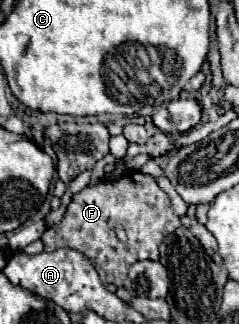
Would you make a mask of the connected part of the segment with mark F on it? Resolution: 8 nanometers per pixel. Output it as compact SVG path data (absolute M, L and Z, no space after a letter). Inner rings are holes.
M131 170L131 178L125 174L119 180L101 180L99 184L85 186L81 192L77 192L67 206L63 220L47 228L41 240L47 252L65 246L77 248L77 240L85 240L77 250L93 262L103 284L123 287L129 266L137 260L159 260L159 244L179 226L181 220L175 216L169 196L159 188L155 178L139 170ZM117 224L121 224L127 232L125 242L117 238Z

